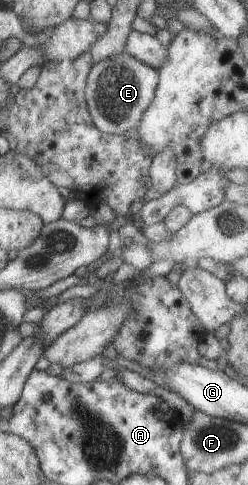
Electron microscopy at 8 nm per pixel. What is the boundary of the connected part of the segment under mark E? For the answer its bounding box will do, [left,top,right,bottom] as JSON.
[84,51,158,135]

